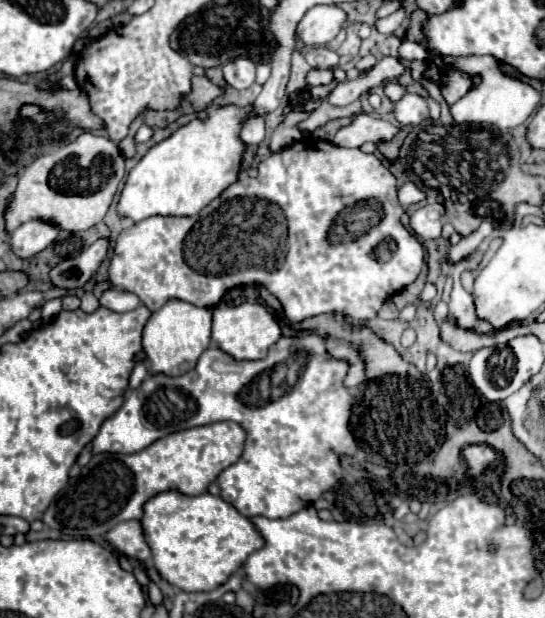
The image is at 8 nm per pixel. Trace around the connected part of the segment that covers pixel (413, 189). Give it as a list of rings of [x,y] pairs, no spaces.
[[[407,182],[399,188],[399,202],[403,206],[409,206],[409,204],[417,204],[417,202],[423,202],[425,200],[425,194],[413,184],[413,182]]]

